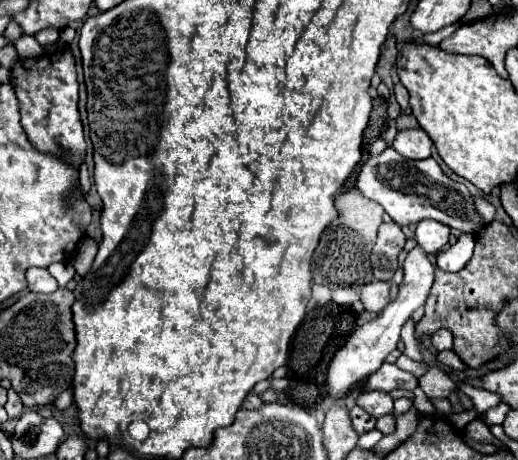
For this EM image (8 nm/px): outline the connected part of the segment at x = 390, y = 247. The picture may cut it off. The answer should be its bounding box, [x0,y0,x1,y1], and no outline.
[370,222,406,282]

